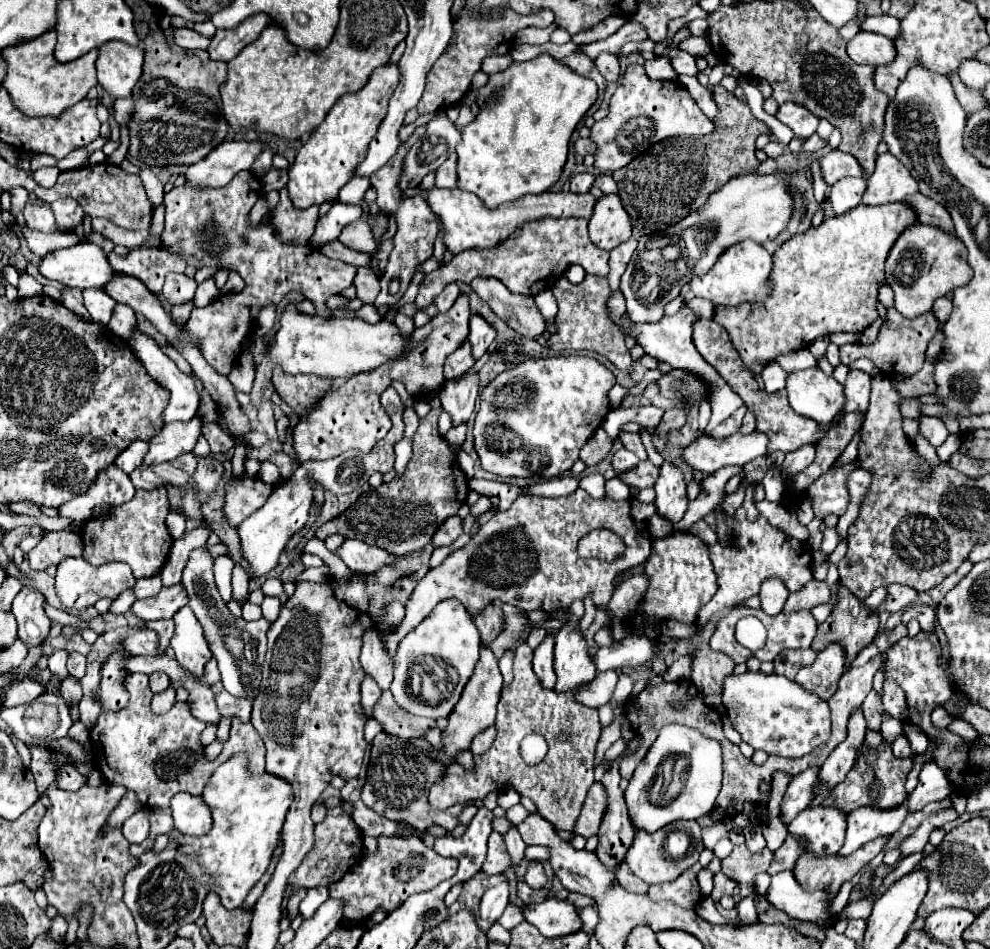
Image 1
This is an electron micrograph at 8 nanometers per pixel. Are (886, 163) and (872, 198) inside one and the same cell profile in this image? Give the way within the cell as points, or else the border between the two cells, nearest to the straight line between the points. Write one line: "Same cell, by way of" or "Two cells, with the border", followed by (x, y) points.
Same cell, by way of (876, 199)

